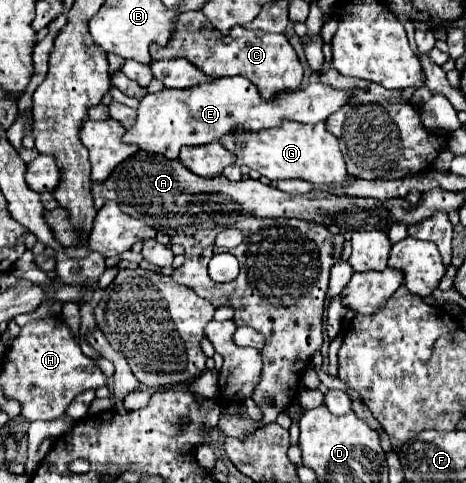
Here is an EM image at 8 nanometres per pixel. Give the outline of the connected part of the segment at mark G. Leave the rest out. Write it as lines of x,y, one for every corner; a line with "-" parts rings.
284,123
276,129
264,131
244,131
236,129
220,139
220,143
236,157
238,167
246,165
260,175
268,177
270,181
280,179
306,179
316,185
330,185
330,183
344,183
350,179
346,173
344,157
340,153
340,145
332,133
326,131
324,123
304,125
304,123

